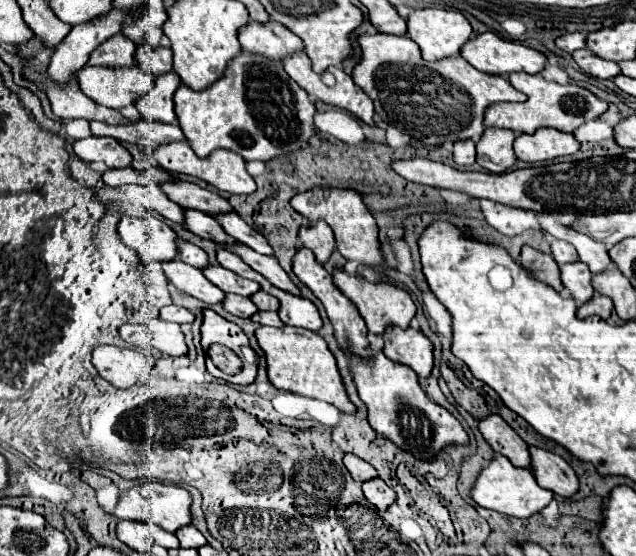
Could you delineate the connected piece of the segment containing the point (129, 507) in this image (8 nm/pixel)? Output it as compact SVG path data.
M146 482L140 486L130 488L128 492L124 492L112 514L120 520L144 520L144 522L152 522L168 532L176 532L180 526L190 524L190 494L174 484L162 484L162 482Z

